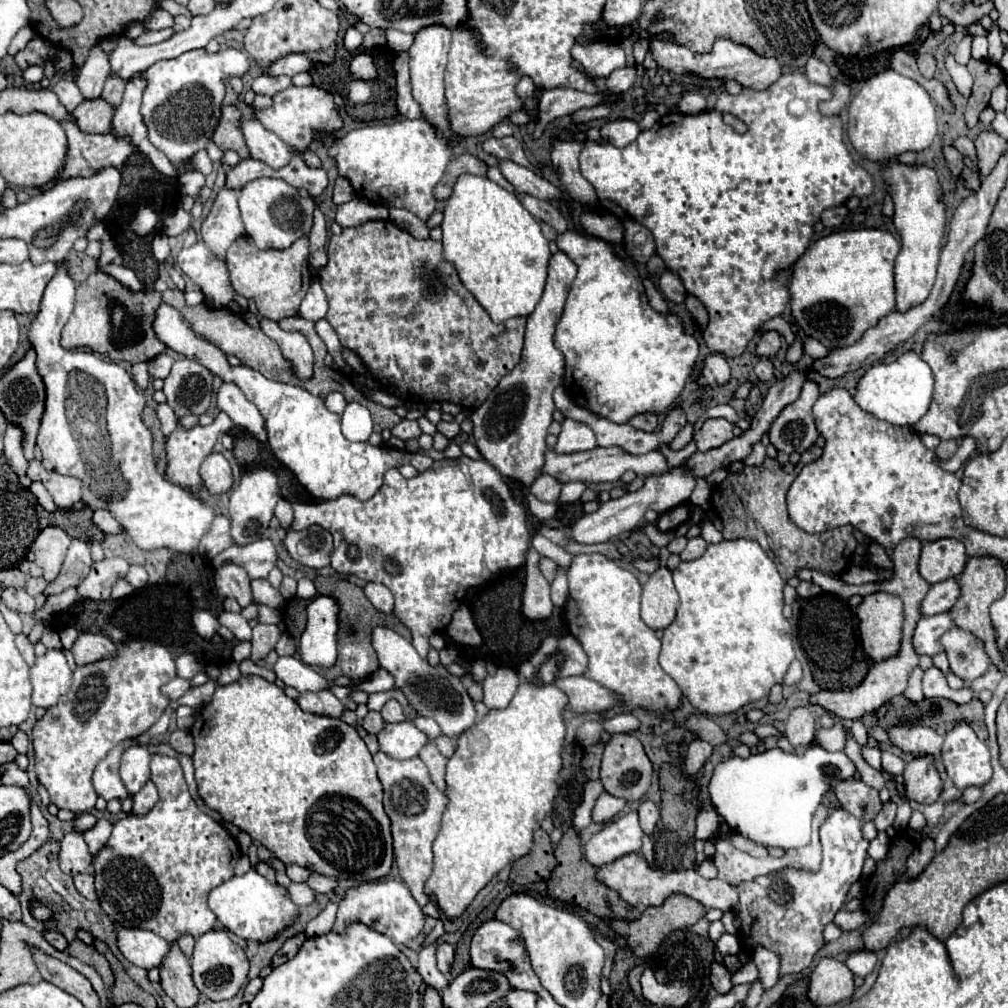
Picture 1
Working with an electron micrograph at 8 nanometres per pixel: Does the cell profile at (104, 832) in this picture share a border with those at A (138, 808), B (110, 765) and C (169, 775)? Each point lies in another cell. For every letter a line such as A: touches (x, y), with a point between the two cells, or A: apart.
A: apart
B: apart
C: touches (106, 842)

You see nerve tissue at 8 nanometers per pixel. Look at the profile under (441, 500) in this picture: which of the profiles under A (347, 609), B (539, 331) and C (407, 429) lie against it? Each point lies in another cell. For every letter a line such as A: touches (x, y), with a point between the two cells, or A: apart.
A: touches (397, 618)
B: touches (493, 466)
C: apart

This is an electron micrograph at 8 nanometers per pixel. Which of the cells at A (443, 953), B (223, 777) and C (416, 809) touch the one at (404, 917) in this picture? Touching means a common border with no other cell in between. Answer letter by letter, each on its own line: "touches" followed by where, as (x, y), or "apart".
A: apart
B: touches (367, 881)
C: touches (410, 892)

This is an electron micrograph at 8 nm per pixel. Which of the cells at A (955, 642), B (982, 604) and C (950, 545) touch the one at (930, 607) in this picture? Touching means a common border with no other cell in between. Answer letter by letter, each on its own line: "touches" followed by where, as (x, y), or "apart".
A: apart
B: touches (958, 596)
C: touches (943, 580)

